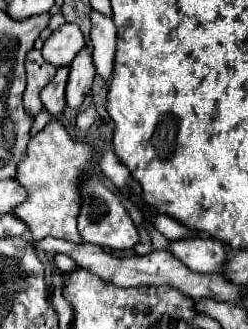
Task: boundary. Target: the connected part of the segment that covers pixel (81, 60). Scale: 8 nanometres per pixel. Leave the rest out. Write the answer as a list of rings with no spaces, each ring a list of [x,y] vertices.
[[[83,48],[77,58],[71,62],[71,74],[67,80],[67,90],[65,90],[65,100],[69,108],[81,108],[85,96],[89,94],[93,76],[95,76],[95,66],[91,58],[91,48]]]

